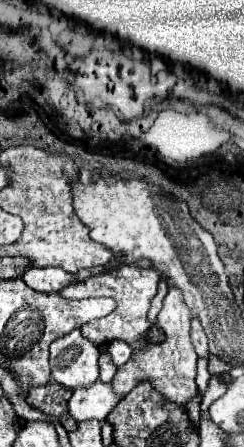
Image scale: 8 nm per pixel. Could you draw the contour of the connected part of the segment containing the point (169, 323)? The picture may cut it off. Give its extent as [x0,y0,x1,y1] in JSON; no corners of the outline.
[113,287,197,405]

